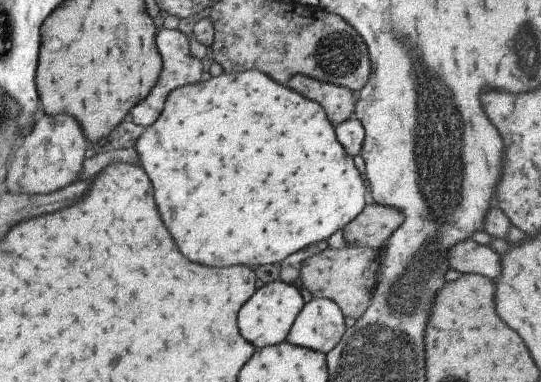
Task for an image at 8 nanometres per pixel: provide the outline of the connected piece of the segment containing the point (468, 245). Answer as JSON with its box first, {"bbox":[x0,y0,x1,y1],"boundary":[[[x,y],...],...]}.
{"bbox":[446,239,499,279],"boundary":[[[465,239],[465,241],[449,247],[446,262],[450,269],[459,271],[461,274],[477,273],[483,277],[489,277],[489,279],[497,277],[497,271],[499,271],[497,255],[489,247],[477,245],[471,239]]]}

